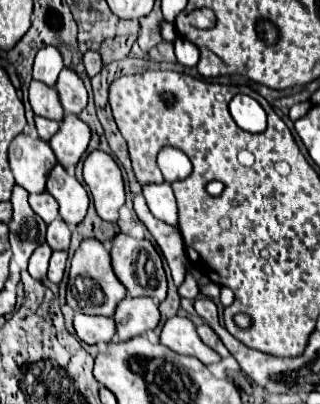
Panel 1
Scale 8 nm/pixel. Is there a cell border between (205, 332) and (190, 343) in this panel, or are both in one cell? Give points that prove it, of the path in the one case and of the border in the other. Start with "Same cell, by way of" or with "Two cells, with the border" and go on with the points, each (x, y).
Two cells, with the border (196, 327), (197, 333), (199, 334), (201, 341), (203, 341), (205, 345), (208, 345), (211, 349), (213, 349), (214, 352), (217, 352), (222, 358)

